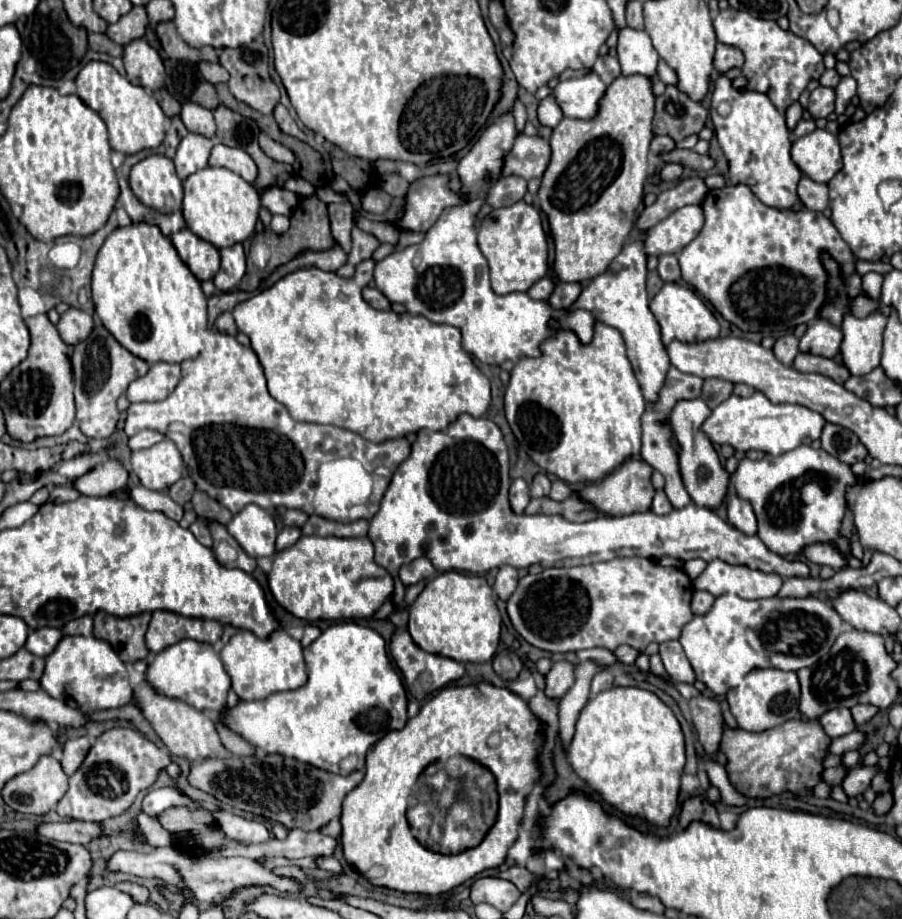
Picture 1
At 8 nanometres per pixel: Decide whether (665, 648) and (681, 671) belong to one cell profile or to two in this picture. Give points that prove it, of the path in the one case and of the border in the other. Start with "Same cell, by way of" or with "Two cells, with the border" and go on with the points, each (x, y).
Same cell, by way of (669, 665)

